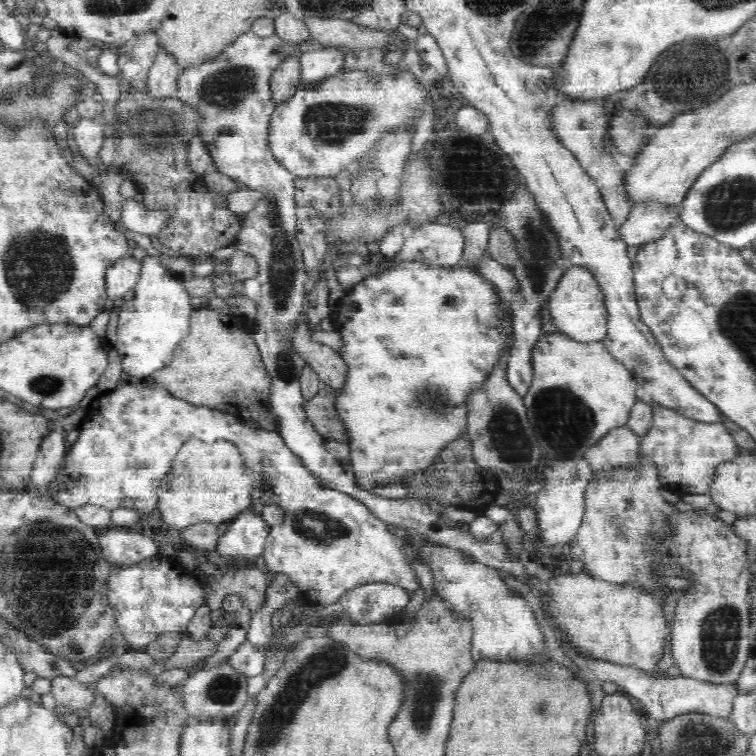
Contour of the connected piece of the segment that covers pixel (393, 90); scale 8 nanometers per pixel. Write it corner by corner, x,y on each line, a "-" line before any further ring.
408,70
404,76
390,80
369,80
366,76
358,75
358,72
352,72
348,78
343,78
343,75
332,76
324,80
324,84
320,84
316,90
300,88
294,96
279,103
269,128
272,152
293,175
334,177
342,168
353,168
366,152
375,148
383,132
395,129
406,121
409,123
416,113
422,114
425,97
426,90

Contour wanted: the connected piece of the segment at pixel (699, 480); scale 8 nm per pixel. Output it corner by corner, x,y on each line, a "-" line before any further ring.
665,407
655,408
652,428
639,438
639,451
641,458
655,467
661,487
681,497
708,493
721,464
742,456
738,441
723,423
698,422

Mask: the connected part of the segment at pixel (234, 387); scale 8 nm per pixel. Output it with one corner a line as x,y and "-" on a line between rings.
206,305
190,311
187,336
176,346
170,364
152,373
151,379
158,380
174,397
188,404
230,410
260,429
278,430
278,416
271,400
274,380
263,362
254,330
242,324
231,326
228,322
229,317
224,313

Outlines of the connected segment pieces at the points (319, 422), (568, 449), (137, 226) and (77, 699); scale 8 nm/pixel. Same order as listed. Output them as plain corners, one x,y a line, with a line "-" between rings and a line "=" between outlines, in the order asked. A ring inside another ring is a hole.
323,385
318,395
311,402
305,402
308,419
326,440
334,439
350,445
352,439
350,439
349,425
346,424
339,409
338,393
=
560,332
544,335
537,342
533,353
535,378
523,400
537,444
550,458
583,458
584,453
594,446
610,431
626,427
634,406
639,402
636,397
635,378
630,370
603,344
583,344
562,335
=
134,196
122,197
119,220
127,229
143,233
151,238
157,228
162,228
162,224
166,224
166,216
162,216
162,212
146,210
142,202
136,201
=
58,675
51,678
51,692
56,702
70,711
84,713
94,702
94,688
73,676

